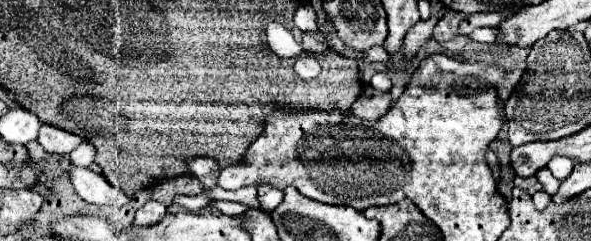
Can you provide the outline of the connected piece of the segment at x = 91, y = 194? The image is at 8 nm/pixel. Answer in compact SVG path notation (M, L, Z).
M72 165L70 181L77 195L86 203L122 207L130 201L130 197L120 189L112 187L104 175L98 175L86 167Z

